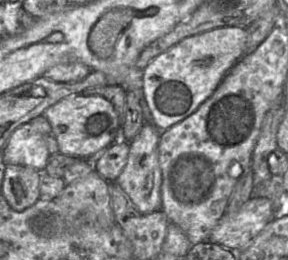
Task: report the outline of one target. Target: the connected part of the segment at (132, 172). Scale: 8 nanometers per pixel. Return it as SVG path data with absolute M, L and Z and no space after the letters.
M144 123L140 132L129 141L130 148L126 165L114 180L142 213L160 210L162 205L162 172L158 158L160 133L161 131L153 123Z

